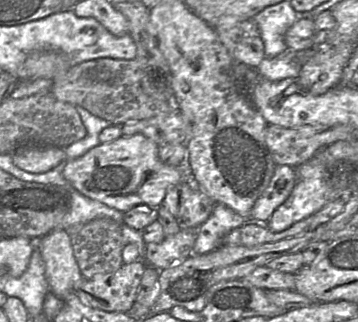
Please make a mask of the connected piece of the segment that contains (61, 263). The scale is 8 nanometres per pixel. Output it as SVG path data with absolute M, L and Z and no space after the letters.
M54 229L43 236L39 244L49 289L56 297L65 300L83 278L70 235L67 230Z

